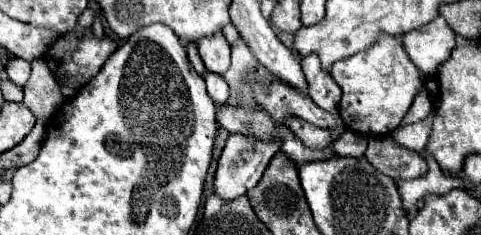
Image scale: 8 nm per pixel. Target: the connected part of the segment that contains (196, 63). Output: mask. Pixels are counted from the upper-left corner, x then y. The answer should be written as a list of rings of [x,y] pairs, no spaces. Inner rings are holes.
[[[186,42],[186,52],[188,52],[188,58],[190,58],[192,66],[196,68],[196,72],[198,72],[198,74],[204,74],[206,66],[204,66],[204,62],[200,60],[200,56],[198,56],[198,50],[196,50],[196,44],[194,44],[194,42]]]

